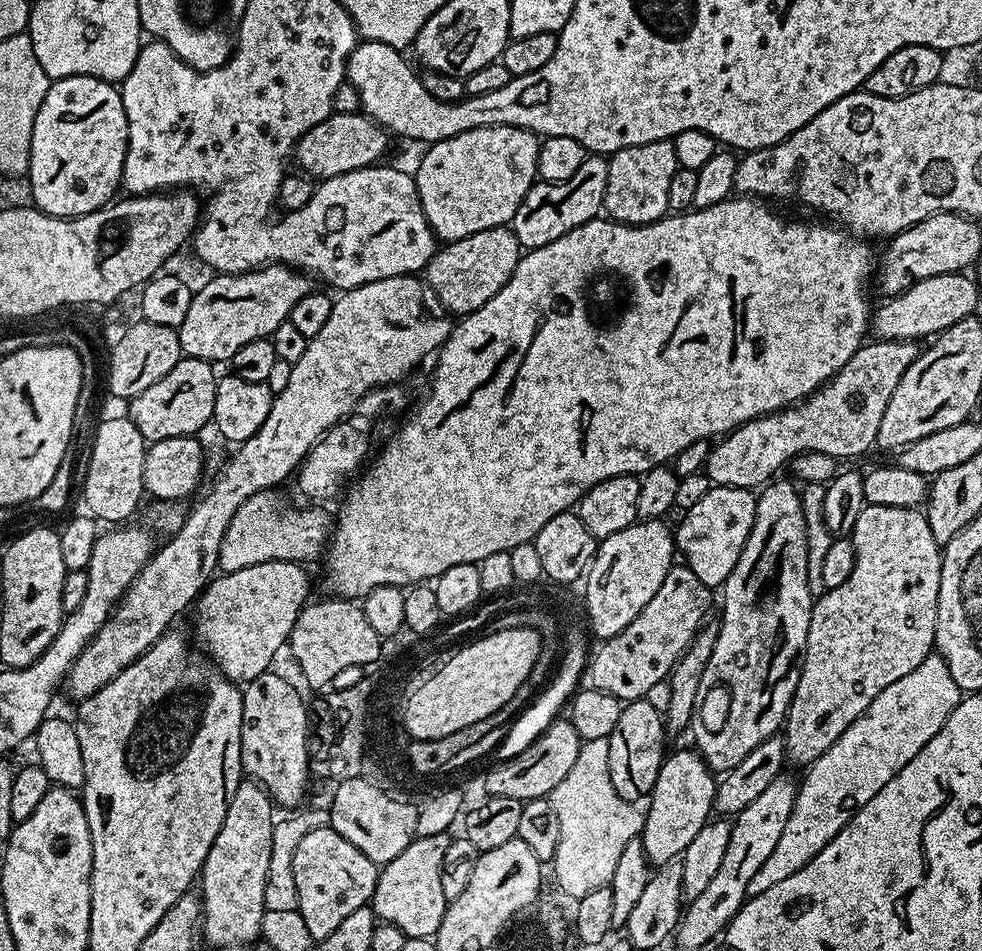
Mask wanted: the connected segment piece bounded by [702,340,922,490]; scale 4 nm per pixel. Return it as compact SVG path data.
M876 340L861 344L850 362L846 362L842 370L838 370L826 383L821 384L817 392L811 392L806 399L778 412L756 416L750 422L740 424L723 438L717 439L711 445L705 460L702 469L704 475L717 488L760 490L777 475L775 472L784 463L785 467L803 452L821 452L843 458L873 451L878 438L878 426L882 426L882 414L886 414L886 406L890 406L890 397L894 395L894 390L898 390L898 382L902 382L902 374L910 366L910 362L917 360L921 351L921 345L914 340Z

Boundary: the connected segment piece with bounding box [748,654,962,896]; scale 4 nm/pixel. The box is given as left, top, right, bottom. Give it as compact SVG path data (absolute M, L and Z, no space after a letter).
M939 654L927 656L918 670L910 670L906 678L898 678L898 682L886 686L886 690L882 690L882 694L878 694L868 709L845 730L842 738L838 738L838 742L834 742L834 746L830 746L822 758L807 765L805 772L808 773L804 781L799 781L790 822L786 822L786 830L782 830L782 838L778 838L774 854L770 854L770 858L758 866L758 874L754 874L748 887L749 896L762 894L762 890L770 890L770 886L782 882L782 878L790 878L790 874L802 870L810 858L814 858L848 825L852 815L866 806L866 802L870 802L870 798L874 798L874 794L878 794L878 790L882 790L882 786L886 786L886 782L890 782L890 778L894 778L898 770L902 770L902 766L906 766L906 762L910 762L910 758L914 758L914 754L918 754L918 750L922 750L922 746L926 746L926 742L938 734L938 730L942 730L946 718L950 718L961 699L958 682L954 682L950 666L946 666Z

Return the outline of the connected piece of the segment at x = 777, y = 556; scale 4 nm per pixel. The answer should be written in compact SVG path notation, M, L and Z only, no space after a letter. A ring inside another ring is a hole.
M777 479L775 482L769 483L759 493L756 501L754 526L746 538L746 546L742 550L742 554L738 558L734 570L727 578L729 585L736 584L736 608L726 609L721 614L720 620L718 619L714 654L710 654L710 662L706 666L706 671L702 674L702 682L698 682L696 716L698 717L698 724L700 720L701 726L704 728L693 727L690 736L696 739L696 744L694 743L695 751L704 757L704 761L708 763L709 768L716 774L729 772L734 766L738 766L738 762L742 762L742 758L746 758L746 754L750 754L750 750L754 750L754 746L758 746L758 742L766 742L766 738L775 736L781 731L784 718L788 714L788 707L792 701L792 695L798 686L800 662L804 659L806 638L810 634L810 618L812 617L814 595L812 596L812 588L808 585L808 520L804 517L804 504L800 501L799 494L796 493L795 486L797 487L797 485L791 479L788 479L789 481L779 480Z

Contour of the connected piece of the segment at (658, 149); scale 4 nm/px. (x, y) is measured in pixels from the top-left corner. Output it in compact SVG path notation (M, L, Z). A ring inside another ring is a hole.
M672 140L646 142L642 146L630 146L611 153L603 211L620 224L652 224L655 220L661 219L668 212L666 190L670 187L670 178L674 178L677 167Z

